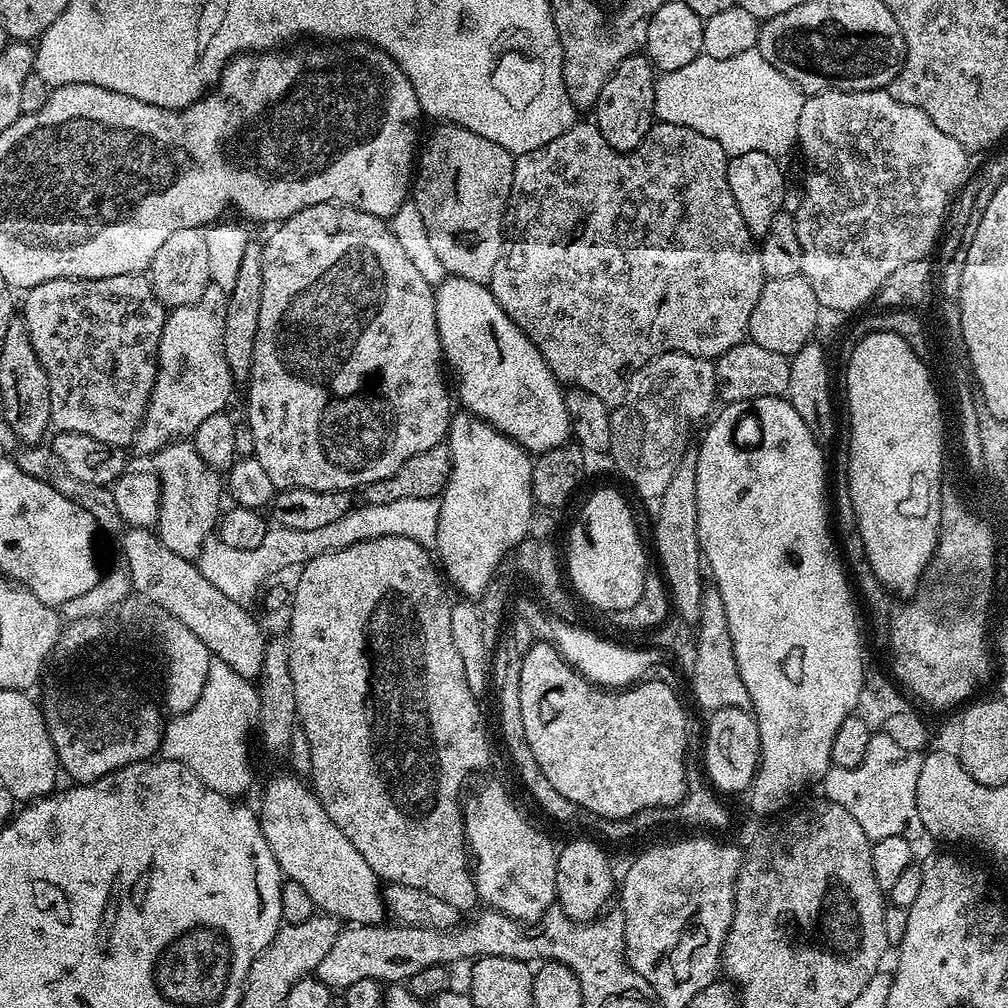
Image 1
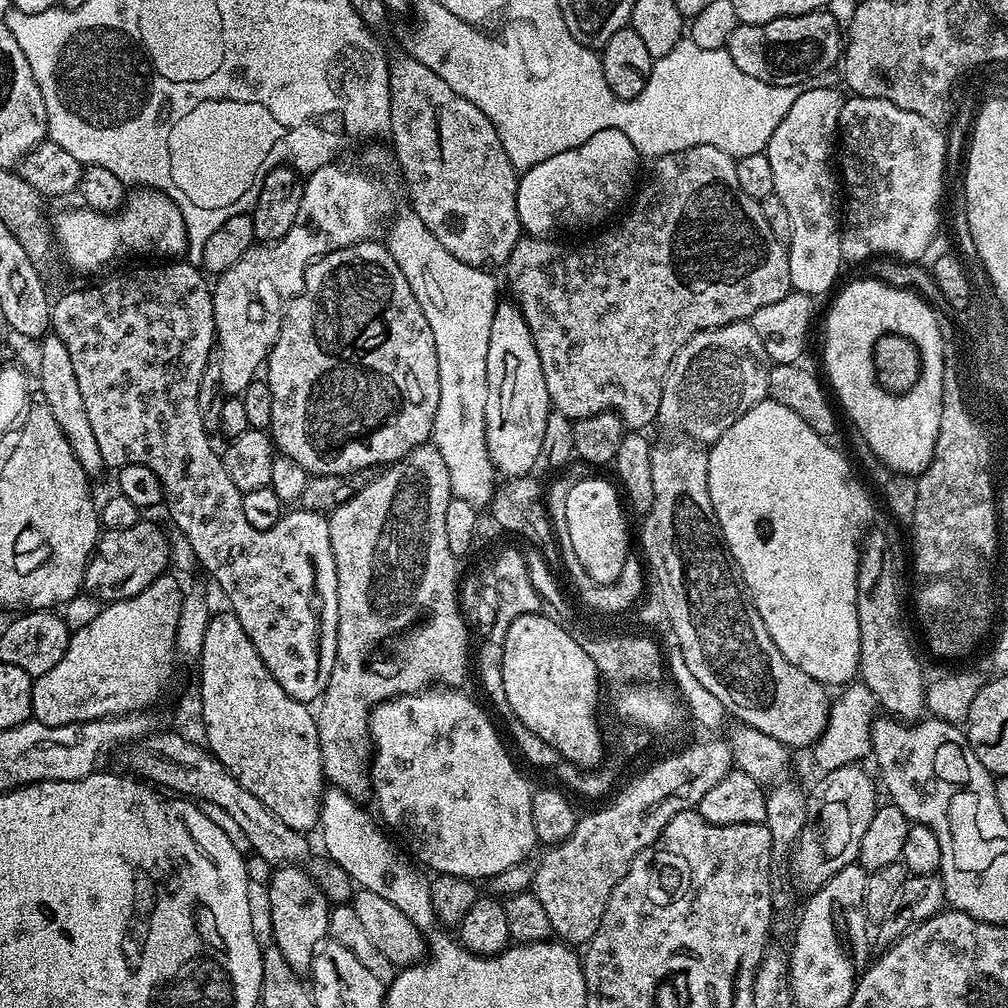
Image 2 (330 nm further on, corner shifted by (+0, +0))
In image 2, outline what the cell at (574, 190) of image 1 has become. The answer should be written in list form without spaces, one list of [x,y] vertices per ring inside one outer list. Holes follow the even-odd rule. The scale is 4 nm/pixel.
[[[699,144],[659,157],[653,164],[656,165],[652,168],[648,185],[635,193],[636,205],[625,214],[624,221],[613,232],[606,233],[593,248],[567,248],[564,244],[555,244],[552,238],[522,238],[514,246],[506,265],[511,299],[520,308],[520,314],[530,328],[534,350],[538,350],[538,362],[542,362],[542,378],[546,378],[549,405],[573,422],[590,418],[590,414],[617,412],[629,429],[644,430],[647,424],[655,425],[666,374],[691,336],[708,328],[747,321],[762,306],[770,306],[770,302],[778,302],[778,298],[786,298],[793,291],[785,241],[774,238],[774,230],[770,230],[770,226],[766,226],[766,218],[762,218],[760,202],[750,198],[750,194],[738,186],[738,170],[733,157],[714,146]]]

